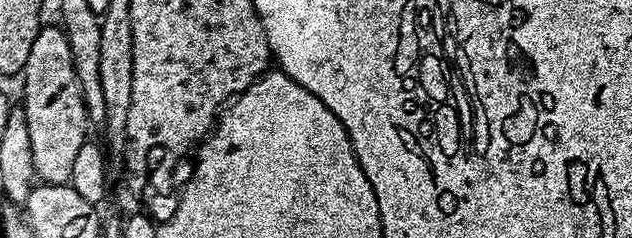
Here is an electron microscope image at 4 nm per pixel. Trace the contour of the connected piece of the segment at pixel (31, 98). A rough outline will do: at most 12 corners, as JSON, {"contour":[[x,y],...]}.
{"contour":[[39,28],[21,104],[34,176],[64,185],[88,139],[65,32]]}

